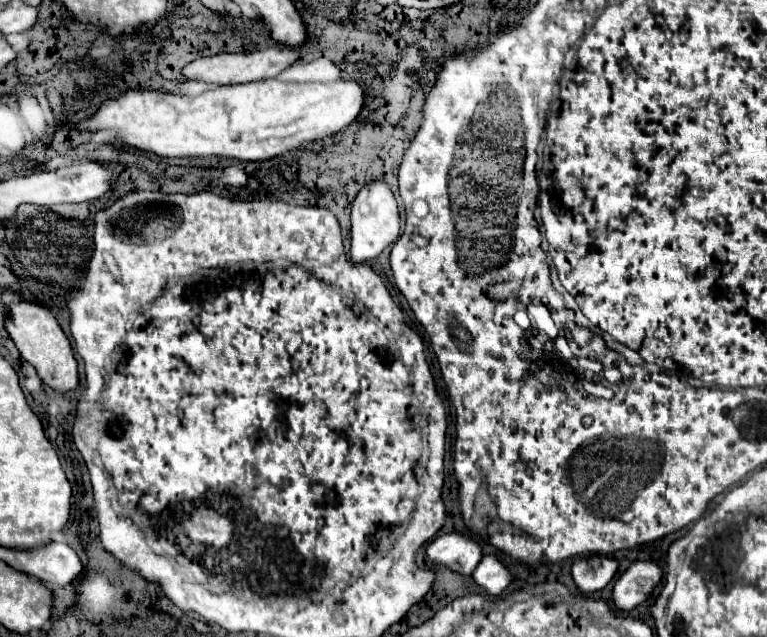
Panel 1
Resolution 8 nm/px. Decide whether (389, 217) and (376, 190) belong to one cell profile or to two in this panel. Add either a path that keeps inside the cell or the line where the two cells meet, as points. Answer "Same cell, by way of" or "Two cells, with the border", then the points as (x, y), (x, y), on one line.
Same cell, by way of (381, 204)

